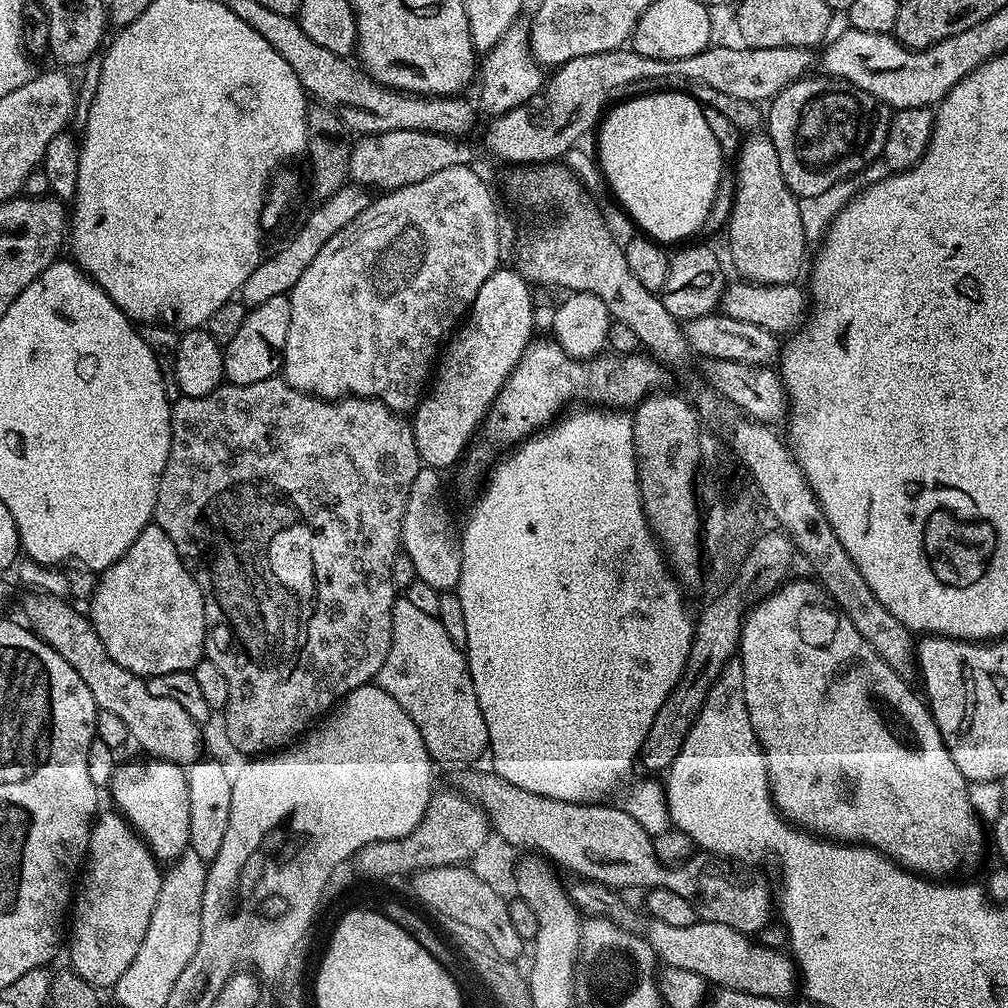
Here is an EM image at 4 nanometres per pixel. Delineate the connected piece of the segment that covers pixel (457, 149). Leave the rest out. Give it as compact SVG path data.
M390 130L386 134L360 136L352 145L348 175L369 190L391 190L423 182L426 178L459 164L471 165L476 148L464 138L418 130Z

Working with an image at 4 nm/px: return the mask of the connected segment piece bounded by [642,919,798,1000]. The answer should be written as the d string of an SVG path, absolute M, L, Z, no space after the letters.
M654 919L647 923L642 935L669 968L694 970L694 974L717 989L732 988L735 992L769 996L775 1000L788 998L795 988L797 991L798 969L791 955L762 946L751 935L709 920L700 920L690 926L666 926L666 922Z

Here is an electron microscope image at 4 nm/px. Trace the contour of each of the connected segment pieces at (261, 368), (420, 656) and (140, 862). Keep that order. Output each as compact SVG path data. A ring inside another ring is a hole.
M288 296L270 298L251 309L238 334L224 349L224 379L229 384L253 384L269 380L281 371L286 350L286 334L290 334L290 302Z
M406 598L397 599L392 606L392 641L375 683L386 690L386 694L406 710L406 714L410 714L414 726L418 726L422 734L422 742L426 742L426 750L437 765L472 764L488 752L486 722L478 706L478 694L474 694L474 682L463 647L454 644L438 616L425 614Z
M109 810L101 811L92 825L82 880L83 876L84 885L81 888L79 885L75 893L74 911L70 916L70 968L98 990L108 990L126 974L126 966L134 962L134 954L138 954L138 946L146 938L162 868L131 824L119 812Z

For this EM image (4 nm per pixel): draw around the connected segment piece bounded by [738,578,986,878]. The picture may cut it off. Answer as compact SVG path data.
M789 579L775 592L757 599L747 609L744 624L740 627L738 663L744 675L744 705L750 714L750 726L754 726L754 734L758 738L760 749L764 751L768 783L776 809L785 820L801 829L833 842L867 844L896 861L900 867L925 878L948 878L951 877L948 876L951 872L958 871L963 864L978 863L984 852L984 840L986 844L986 828L976 807L970 802L970 781L964 777L962 770L958 770L958 766L954 766L954 758L950 758L950 750L946 750L946 742L927 703L918 695L917 689L915 692L908 685L911 683L899 676L870 646L870 642L866 642L866 638L862 638L862 634L854 630L854 622L850 622L850 618L846 618L846 614L840 611L831 594L821 588L815 579L807 579Z

